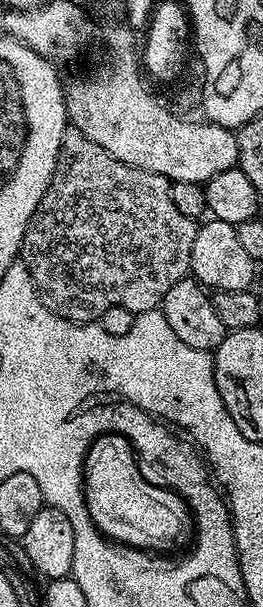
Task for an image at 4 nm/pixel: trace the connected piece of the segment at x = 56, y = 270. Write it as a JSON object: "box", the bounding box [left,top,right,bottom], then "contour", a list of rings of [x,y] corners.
{"box":[21,127,197,322],"contour":[[[68,127],[67,131],[63,133],[55,173],[37,206],[35,217],[27,224],[21,249],[21,259],[25,262],[31,275],[31,281],[35,283],[35,291],[39,293],[39,298],[46,308],[72,322],[98,321],[105,314],[105,310],[110,308],[124,308],[136,314],[159,308],[165,294],[169,294],[169,290],[173,290],[173,286],[177,286],[177,282],[188,279],[191,271],[193,238],[197,227],[196,221],[190,220],[188,216],[181,214],[181,210],[177,210],[177,206],[173,206],[171,186],[172,181],[167,180],[161,174],[134,168],[113,158],[113,154],[109,154],[109,150],[101,150],[101,146],[97,146],[97,142],[89,142],[89,138],[85,138],[85,134],[81,134],[76,128]]]}

